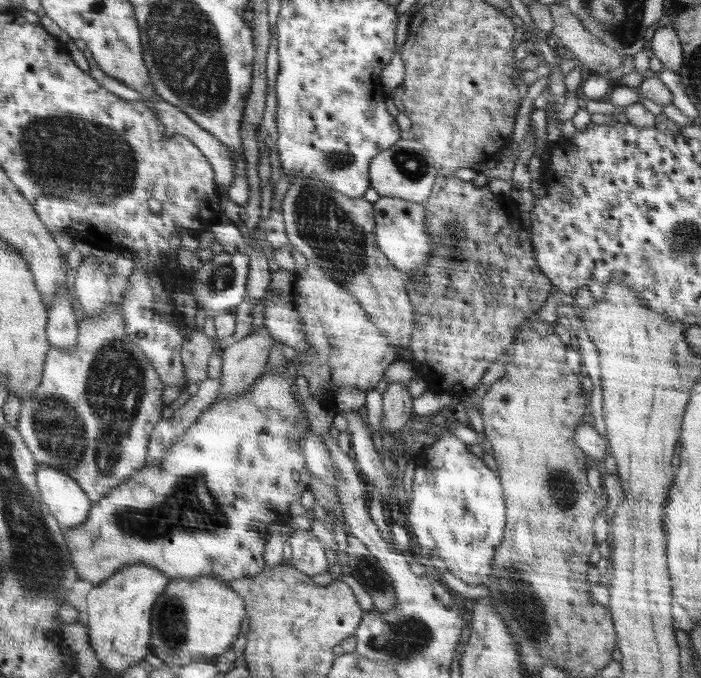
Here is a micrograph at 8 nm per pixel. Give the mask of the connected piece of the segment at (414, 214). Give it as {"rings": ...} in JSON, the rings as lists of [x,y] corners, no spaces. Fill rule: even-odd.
{"rings":[[[381,197],[373,204],[376,211],[376,233],[378,248],[390,260],[390,264],[411,278],[422,276],[424,262],[430,256],[432,244],[426,233],[426,204],[414,203],[397,197]]]}

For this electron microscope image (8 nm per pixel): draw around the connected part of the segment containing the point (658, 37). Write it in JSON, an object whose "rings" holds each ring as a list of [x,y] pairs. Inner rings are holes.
{"rings":[[[660,26],[655,30],[650,47],[653,55],[659,58],[666,68],[678,73],[684,59],[684,49],[678,40],[677,31],[672,26]]]}

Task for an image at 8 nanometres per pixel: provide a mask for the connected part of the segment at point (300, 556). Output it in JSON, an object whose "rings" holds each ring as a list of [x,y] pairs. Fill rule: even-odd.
{"rings":[[[294,530],[290,538],[290,548],[292,549],[292,566],[301,569],[308,576],[326,573],[328,570],[328,560],[322,550],[322,544],[310,530]]]}

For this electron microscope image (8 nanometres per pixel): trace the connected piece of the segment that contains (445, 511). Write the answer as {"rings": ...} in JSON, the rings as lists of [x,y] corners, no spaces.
{"rings":[[[448,430],[423,450],[420,457],[428,462],[426,468],[416,465],[412,500],[405,508],[408,521],[404,525],[410,527],[420,546],[445,561],[447,570],[456,578],[486,587],[494,570],[495,551],[501,544],[506,518],[498,476]]]}

